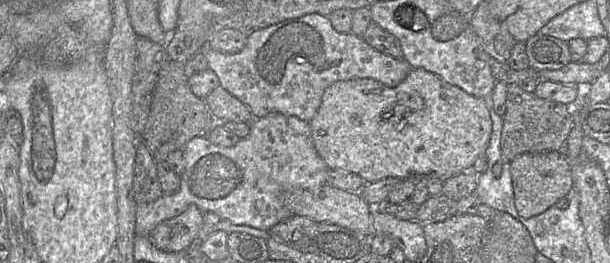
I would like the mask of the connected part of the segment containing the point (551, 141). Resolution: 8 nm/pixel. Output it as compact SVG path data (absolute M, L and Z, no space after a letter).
M509 83L507 86L506 112L503 117L500 143L502 158L511 162L523 153L563 151L573 124L574 110L572 110L572 105L539 98L534 92L522 90L517 83Z

